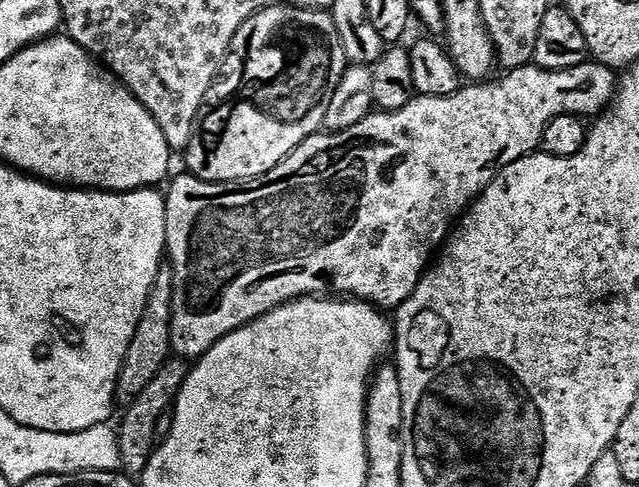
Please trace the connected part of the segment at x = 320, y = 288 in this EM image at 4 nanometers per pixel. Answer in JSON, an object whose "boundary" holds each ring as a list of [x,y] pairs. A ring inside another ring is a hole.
{"boundary":[[[589,60],[578,67],[570,67],[562,71],[541,69],[533,63],[523,65],[521,69],[513,69],[503,74],[501,81],[489,80],[487,83],[468,83],[449,97],[413,96],[406,107],[393,113],[373,111],[362,123],[354,123],[341,133],[321,131],[308,137],[291,153],[274,171],[266,171],[266,175],[246,179],[245,181],[203,181],[191,173],[181,172],[181,177],[173,176],[167,182],[168,189],[164,193],[166,203],[166,250],[167,264],[172,266],[172,352],[180,359],[199,359],[209,353],[227,333],[241,329],[252,321],[265,317],[270,311],[290,301],[298,301],[301,297],[323,297],[335,295],[340,299],[366,301],[381,311],[399,309],[418,287],[424,278],[430,262],[437,256],[438,250],[448,240],[458,218],[468,206],[480,196],[480,193],[510,163],[537,152],[541,148],[546,127],[558,115],[570,115],[585,119],[595,118],[611,106],[618,92],[617,70]]]}

